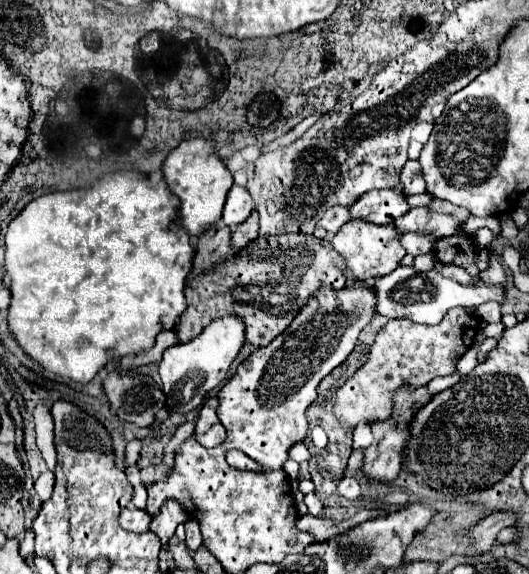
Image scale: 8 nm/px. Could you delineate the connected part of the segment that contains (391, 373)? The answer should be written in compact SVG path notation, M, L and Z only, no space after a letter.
M466 307L450 309L444 319L434 325L416 325L408 319L388 321L376 335L368 361L338 391L332 413L342 429L354 431L360 423L380 423L392 417L392 397L402 387L422 387L434 377L446 377L456 371L458 359L472 347L480 319Z

